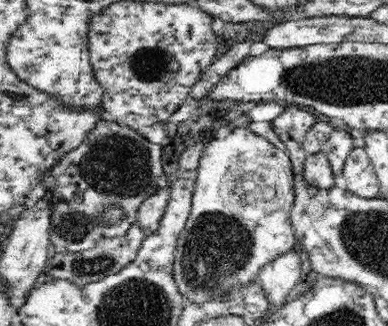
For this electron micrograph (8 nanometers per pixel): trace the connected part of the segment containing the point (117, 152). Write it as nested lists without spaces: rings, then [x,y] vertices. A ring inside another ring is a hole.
[[[100,119],[99,122],[89,131],[89,134],[86,135],[86,138],[82,140],[82,144],[78,145],[74,150],[68,151],[62,158],[58,158],[56,162],[50,168],[46,168],[46,170],[42,170],[42,174],[38,176],[38,180],[36,180],[36,185],[42,189],[42,198],[40,200],[46,201],[48,203],[48,207],[50,207],[50,236],[49,240],[53,247],[55,247],[56,252],[82,252],[88,250],[89,248],[94,248],[94,245],[100,240],[100,236],[107,236],[112,241],[115,241],[118,237],[123,237],[132,227],[133,224],[137,222],[137,212],[140,210],[142,204],[145,203],[145,200],[153,197],[155,194],[158,194],[162,188],[160,188],[160,180],[164,178],[164,164],[162,164],[162,147],[164,143],[161,144],[153,144],[148,140],[148,138],[144,138],[142,134],[138,134],[135,129],[122,128],[120,124],[117,124],[116,121],[108,121],[105,119]],[[102,204],[121,204],[127,210],[127,217],[125,221],[122,221],[117,227],[108,227],[104,229],[104,227],[97,226],[97,222],[94,222],[96,217],[96,212],[98,212],[98,208],[102,206]]]

